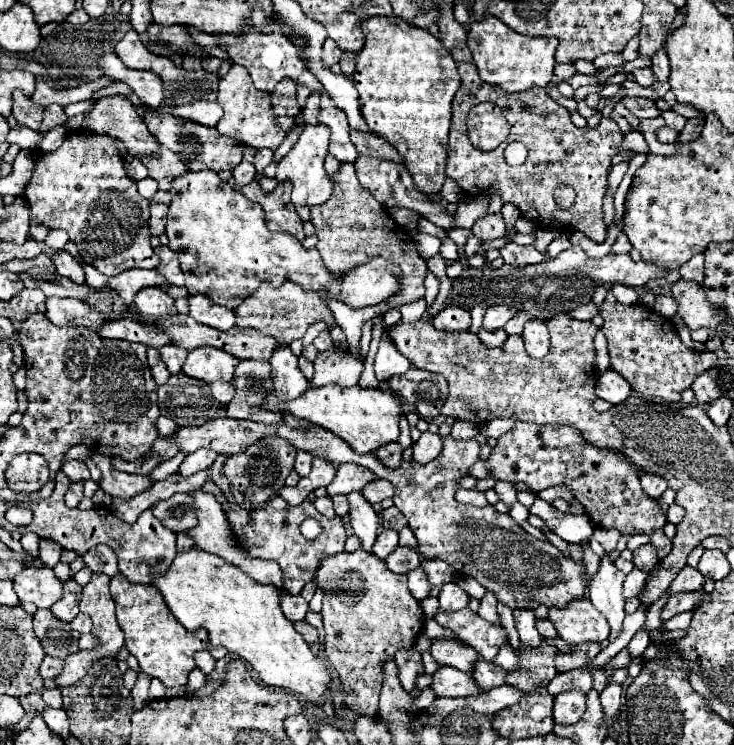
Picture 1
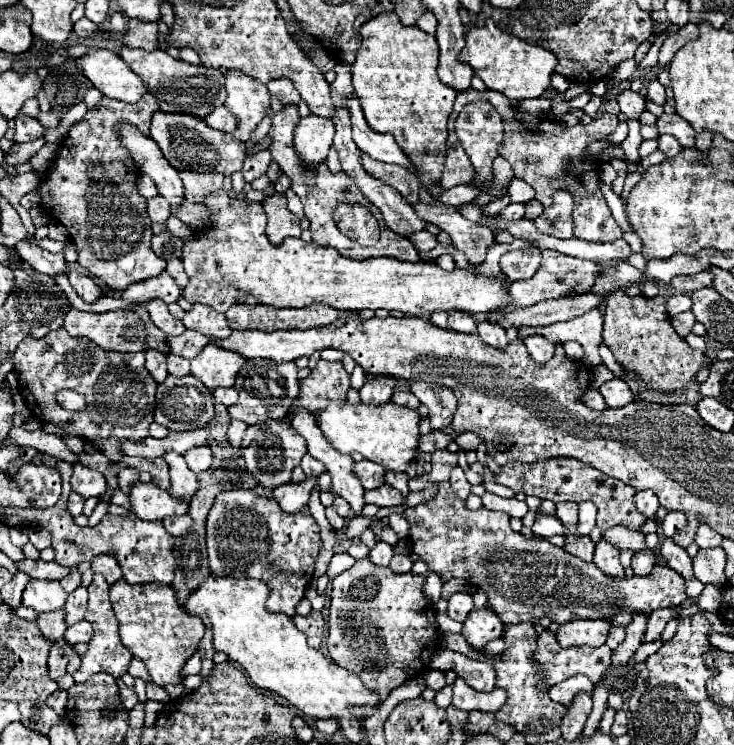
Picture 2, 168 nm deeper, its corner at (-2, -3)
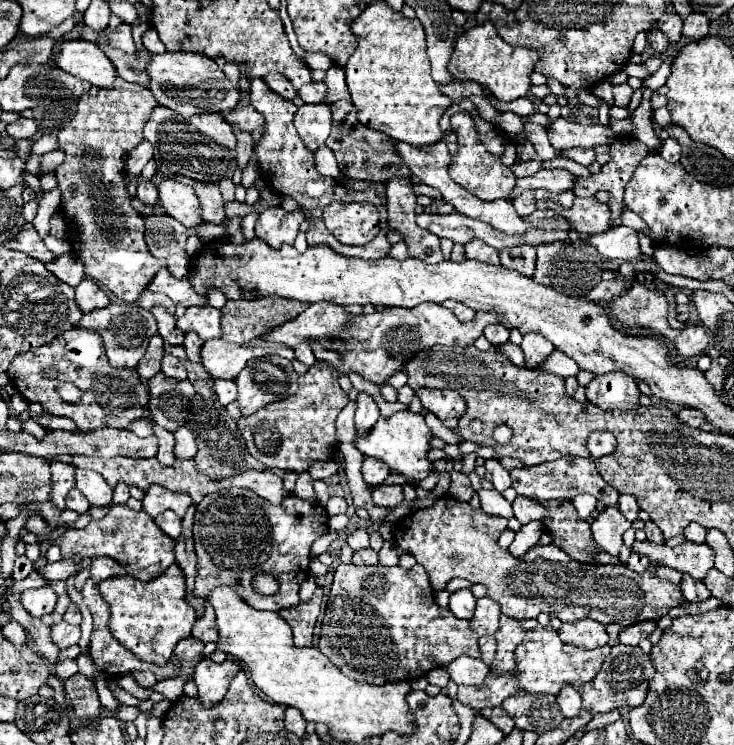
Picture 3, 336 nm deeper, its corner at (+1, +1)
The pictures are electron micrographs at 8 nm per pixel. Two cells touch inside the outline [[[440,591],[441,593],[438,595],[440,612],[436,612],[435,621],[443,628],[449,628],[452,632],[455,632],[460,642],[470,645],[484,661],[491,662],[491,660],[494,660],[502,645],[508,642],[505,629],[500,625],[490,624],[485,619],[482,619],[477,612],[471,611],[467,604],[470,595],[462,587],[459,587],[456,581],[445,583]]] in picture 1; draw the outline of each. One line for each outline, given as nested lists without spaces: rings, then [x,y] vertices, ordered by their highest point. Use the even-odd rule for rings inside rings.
[[[447,582],[441,587],[438,601],[440,610],[444,612],[459,611],[468,607],[470,595],[457,585],[457,582]]]
[[[464,607],[459,611],[436,612],[435,621],[456,633],[462,644],[470,645],[484,661],[491,662],[503,644],[508,642],[505,629],[482,619],[477,612]]]

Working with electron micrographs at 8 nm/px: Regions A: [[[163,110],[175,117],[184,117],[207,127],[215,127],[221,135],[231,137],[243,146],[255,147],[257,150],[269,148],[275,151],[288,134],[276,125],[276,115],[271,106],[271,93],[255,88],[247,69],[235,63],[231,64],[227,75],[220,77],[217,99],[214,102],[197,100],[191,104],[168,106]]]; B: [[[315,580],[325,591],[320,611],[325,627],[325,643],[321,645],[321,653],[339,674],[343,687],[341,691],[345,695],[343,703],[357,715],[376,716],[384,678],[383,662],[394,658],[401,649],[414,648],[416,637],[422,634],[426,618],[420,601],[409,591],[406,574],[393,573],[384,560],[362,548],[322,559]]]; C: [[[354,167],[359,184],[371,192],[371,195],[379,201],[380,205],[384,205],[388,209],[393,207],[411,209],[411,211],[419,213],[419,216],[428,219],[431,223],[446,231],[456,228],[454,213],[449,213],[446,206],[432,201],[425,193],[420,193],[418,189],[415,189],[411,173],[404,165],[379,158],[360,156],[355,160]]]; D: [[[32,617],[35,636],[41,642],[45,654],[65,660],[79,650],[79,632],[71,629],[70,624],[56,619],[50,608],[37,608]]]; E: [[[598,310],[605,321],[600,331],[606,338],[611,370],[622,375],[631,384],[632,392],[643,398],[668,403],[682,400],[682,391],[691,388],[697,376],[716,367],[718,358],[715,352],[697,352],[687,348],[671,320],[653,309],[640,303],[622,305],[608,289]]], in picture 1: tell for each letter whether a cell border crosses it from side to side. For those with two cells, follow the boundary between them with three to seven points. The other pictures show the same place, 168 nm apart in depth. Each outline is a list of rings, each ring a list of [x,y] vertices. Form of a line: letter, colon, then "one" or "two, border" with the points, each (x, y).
A: two, border (216, 100), (223, 112), (216, 128)
B: one
C: one
D: one
E: one

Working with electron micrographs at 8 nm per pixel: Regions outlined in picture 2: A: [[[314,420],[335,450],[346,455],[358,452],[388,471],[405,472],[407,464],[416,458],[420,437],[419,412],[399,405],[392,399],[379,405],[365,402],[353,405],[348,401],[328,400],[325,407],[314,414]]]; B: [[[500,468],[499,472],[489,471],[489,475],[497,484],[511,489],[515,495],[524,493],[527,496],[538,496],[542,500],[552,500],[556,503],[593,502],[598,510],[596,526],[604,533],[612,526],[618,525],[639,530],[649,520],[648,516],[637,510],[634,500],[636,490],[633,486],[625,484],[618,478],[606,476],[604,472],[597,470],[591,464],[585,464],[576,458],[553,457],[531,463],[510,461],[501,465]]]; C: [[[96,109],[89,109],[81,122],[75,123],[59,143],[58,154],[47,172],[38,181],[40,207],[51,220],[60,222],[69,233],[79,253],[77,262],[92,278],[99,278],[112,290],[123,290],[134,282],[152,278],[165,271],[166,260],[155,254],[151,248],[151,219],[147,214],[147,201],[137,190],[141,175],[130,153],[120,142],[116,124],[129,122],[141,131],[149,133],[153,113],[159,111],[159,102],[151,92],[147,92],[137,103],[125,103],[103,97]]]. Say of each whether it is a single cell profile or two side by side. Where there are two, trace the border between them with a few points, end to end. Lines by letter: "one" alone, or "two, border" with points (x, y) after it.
A: one
B: one
C: one

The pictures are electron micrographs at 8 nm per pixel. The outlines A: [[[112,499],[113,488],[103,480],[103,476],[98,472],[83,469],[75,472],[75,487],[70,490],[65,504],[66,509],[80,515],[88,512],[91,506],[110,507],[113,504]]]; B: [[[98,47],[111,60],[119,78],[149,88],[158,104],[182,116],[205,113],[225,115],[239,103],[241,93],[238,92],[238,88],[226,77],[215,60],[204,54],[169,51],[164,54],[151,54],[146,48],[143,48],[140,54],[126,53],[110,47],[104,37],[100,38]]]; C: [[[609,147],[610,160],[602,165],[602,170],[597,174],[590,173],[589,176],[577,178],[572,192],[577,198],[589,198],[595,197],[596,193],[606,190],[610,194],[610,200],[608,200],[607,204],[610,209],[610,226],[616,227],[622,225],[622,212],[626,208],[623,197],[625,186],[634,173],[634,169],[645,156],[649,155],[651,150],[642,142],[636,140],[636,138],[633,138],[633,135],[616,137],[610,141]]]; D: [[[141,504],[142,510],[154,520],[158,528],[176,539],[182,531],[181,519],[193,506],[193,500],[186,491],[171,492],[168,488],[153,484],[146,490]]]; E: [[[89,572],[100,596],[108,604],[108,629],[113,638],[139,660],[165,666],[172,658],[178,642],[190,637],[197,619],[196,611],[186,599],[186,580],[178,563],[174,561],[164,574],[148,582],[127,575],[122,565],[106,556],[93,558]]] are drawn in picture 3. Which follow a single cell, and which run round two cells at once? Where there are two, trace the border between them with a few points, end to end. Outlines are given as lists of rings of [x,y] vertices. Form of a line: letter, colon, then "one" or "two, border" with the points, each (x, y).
A: two, border (74, 487), (84, 496), (91, 505)
B: two, border (151, 54), (146, 69), (149, 87)
C: one
D: two, border (153, 519), (165, 510), (171, 510), (180, 519)
E: two, border (126, 575), (107, 577), (97, 585)

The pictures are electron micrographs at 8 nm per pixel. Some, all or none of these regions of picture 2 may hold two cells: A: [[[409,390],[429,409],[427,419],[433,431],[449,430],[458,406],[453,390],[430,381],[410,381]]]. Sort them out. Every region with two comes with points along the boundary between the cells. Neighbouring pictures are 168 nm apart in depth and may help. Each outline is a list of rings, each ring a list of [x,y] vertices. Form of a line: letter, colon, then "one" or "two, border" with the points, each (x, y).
A: one

